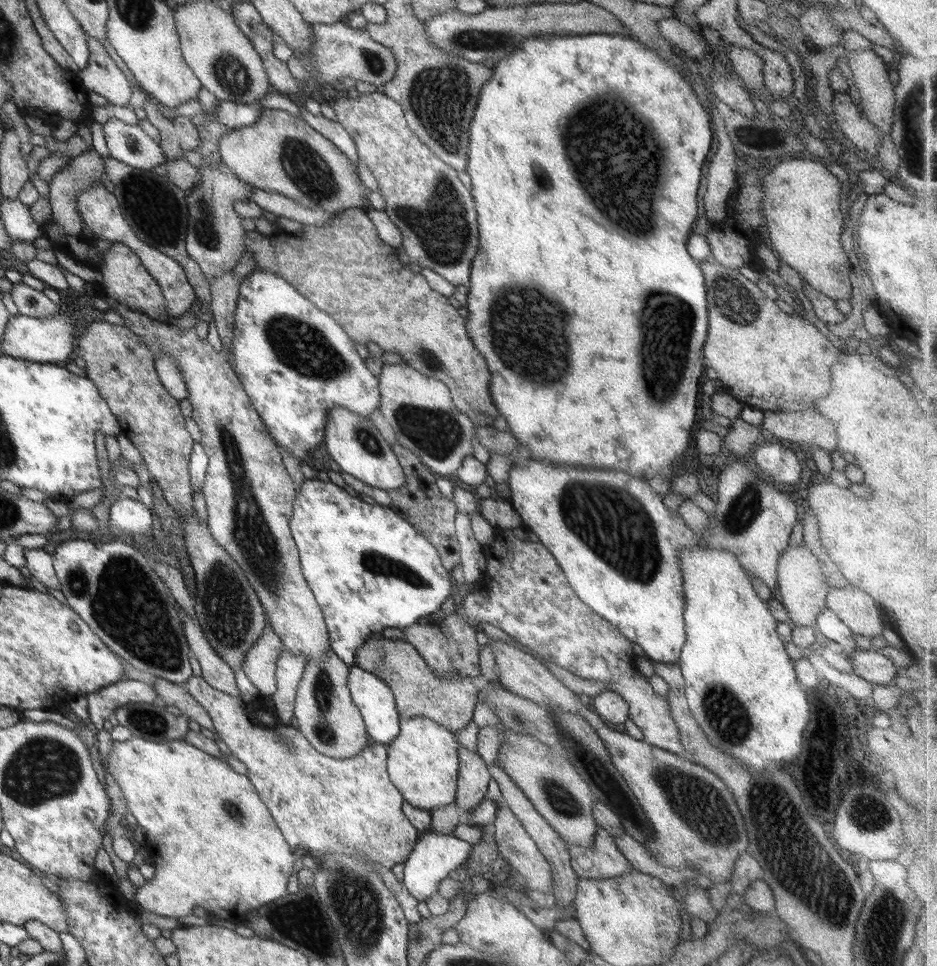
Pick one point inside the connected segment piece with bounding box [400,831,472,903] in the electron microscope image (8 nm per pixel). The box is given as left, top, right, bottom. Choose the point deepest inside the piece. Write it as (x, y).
(434, 855)

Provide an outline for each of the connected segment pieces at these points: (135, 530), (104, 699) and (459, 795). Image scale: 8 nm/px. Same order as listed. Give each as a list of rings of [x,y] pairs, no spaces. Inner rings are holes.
[[[120,495],[110,506],[109,524],[125,534],[133,535],[133,538],[148,536],[151,522],[151,510],[143,506],[138,499]]]
[[[127,677],[103,687],[100,691],[89,693],[85,697],[88,720],[94,724],[96,730],[103,728],[103,722],[116,708],[128,702],[151,703],[156,701],[156,694],[151,685]]]
[[[457,742],[456,753],[458,767],[454,804],[463,817],[483,799],[491,775],[477,753],[463,748]]]

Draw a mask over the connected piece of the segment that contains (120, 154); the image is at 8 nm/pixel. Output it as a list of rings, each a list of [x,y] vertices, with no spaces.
[[[110,118],[102,124],[108,158],[145,172],[164,164],[160,146],[137,125]]]

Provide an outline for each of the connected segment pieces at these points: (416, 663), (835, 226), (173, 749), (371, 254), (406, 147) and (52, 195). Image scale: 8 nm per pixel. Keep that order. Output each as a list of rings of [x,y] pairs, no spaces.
[[[370,636],[356,650],[354,665],[374,674],[390,688],[401,719],[425,717],[454,734],[461,731],[468,722],[472,722],[473,707],[478,703],[476,696],[479,688],[475,685],[475,680],[458,674],[435,676],[413,645],[404,640]]]
[[[811,160],[784,161],[773,167],[762,179],[762,216],[765,218],[765,240],[769,240],[772,250],[787,266],[796,270],[811,288],[824,293],[831,300],[849,300],[849,261],[843,249],[839,235],[845,228],[845,217],[839,211],[840,182],[829,173],[826,166]]]
[[[132,736],[123,742],[113,741],[111,746],[107,771],[121,789],[129,812],[145,831],[143,848],[155,869],[153,877],[135,889],[133,901],[139,908],[178,919],[199,907],[223,920],[235,920],[235,916],[285,894],[297,853],[285,843],[246,775],[233,772],[221,758],[205,754],[184,740],[156,743]]]
[[[364,209],[338,211],[321,225],[303,225],[292,233],[281,231],[277,235],[263,236],[257,231],[245,231],[242,244],[244,252],[251,252],[253,270],[280,276],[317,310],[331,316],[354,344],[372,342],[384,353],[397,354],[401,362],[421,375],[443,383],[449,389],[453,406],[475,427],[492,426],[499,416],[489,397],[490,375],[487,365],[471,344],[465,330],[465,319],[457,314],[456,308],[449,305],[447,298],[427,285],[420,272],[411,272],[397,259],[396,249],[387,246],[377,236]]]
[[[359,93],[358,97],[344,97],[334,103],[337,122],[351,137],[361,159],[374,176],[378,192],[385,202],[384,213],[401,233],[401,246],[409,263],[429,268],[455,286],[465,286],[469,266],[477,250],[477,223],[474,202],[469,190],[457,179],[456,170],[436,158],[409,130],[401,107],[383,93]]]
[[[91,149],[89,152],[83,152],[81,156],[73,157],[71,162],[65,163],[48,182],[48,201],[52,212],[51,222],[60,226],[60,229],[68,235],[77,235],[83,227],[81,217],[78,214],[76,205],[76,194],[84,188],[94,186],[106,178],[104,173],[104,162],[102,158]]]

